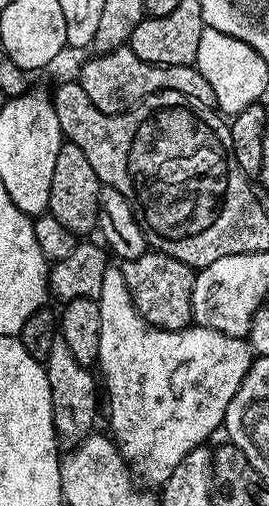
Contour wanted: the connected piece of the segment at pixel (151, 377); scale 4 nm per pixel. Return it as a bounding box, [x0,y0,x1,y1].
[96,263,252,484]

